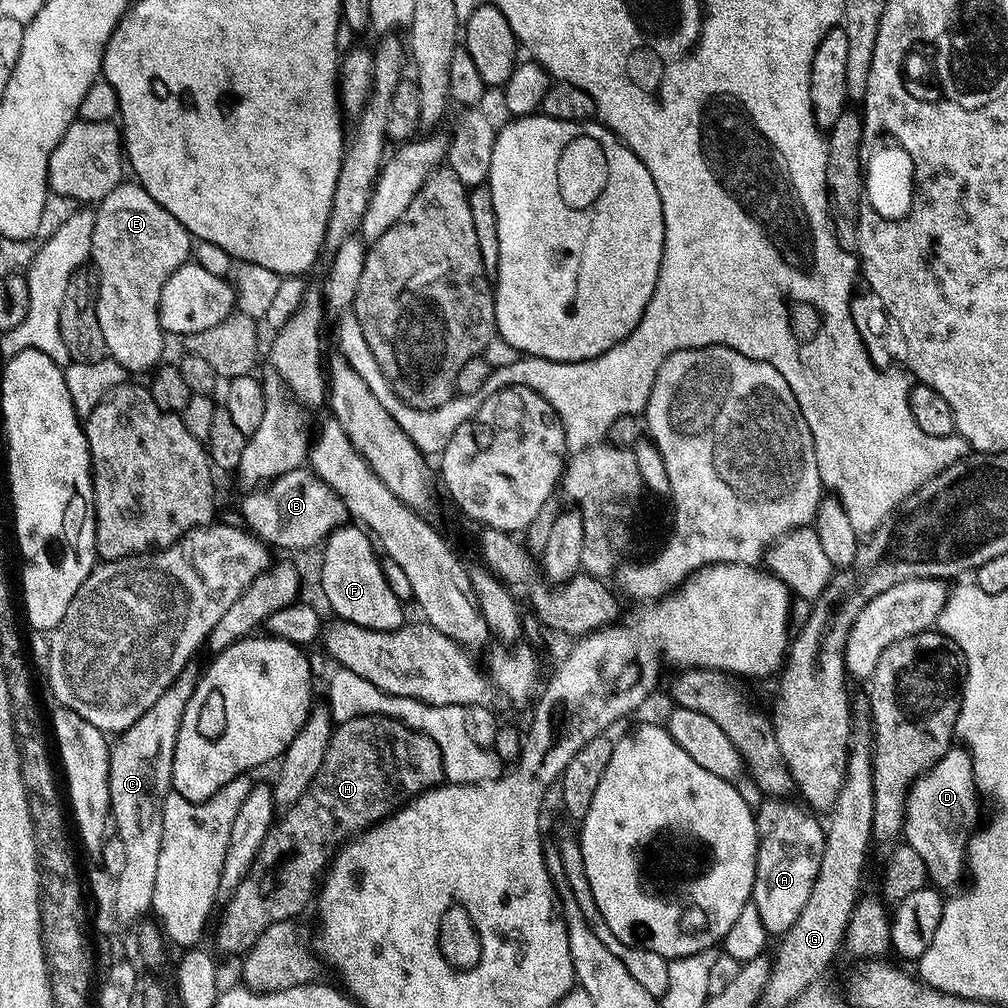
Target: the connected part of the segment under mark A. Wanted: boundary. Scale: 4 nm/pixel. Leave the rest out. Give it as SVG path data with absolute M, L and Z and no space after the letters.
M764 798L761 801L760 808L758 804L754 812L756 869L750 903L762 917L762 926L766 926L769 937L779 938L794 926L794 922L798 922L798 914L802 914L810 899L810 890L814 890L818 866L822 862L826 828L821 821L819 824L815 820L817 817L807 807L791 804L791 799Z

